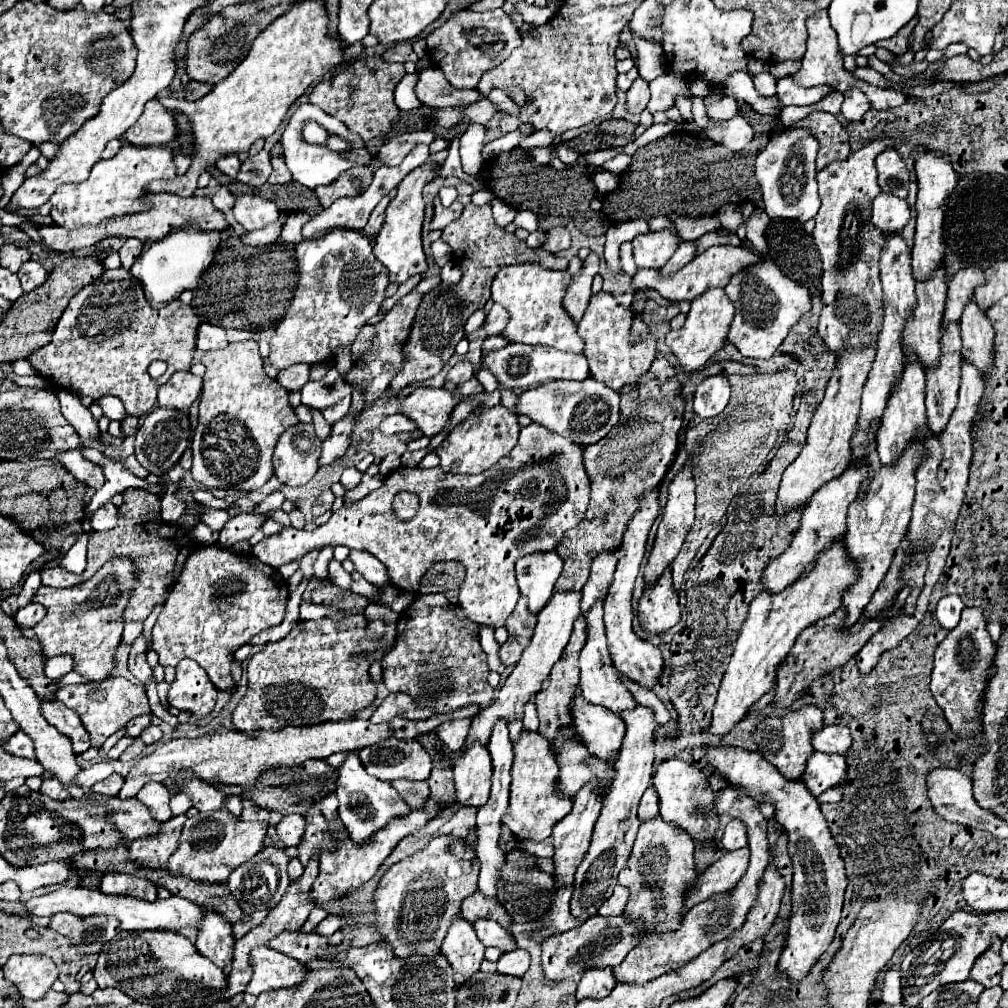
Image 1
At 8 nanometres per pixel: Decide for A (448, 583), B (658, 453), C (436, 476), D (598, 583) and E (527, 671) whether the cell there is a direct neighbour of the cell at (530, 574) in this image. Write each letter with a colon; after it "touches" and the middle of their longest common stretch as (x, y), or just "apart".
A: apart
B: touches (557, 579)
C: touches (524, 556)
D: apart
E: touches (545, 603)

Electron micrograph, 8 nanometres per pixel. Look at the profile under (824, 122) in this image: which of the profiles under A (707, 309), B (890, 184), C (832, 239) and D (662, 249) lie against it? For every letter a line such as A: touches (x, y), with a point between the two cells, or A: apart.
A: apart
B: apart
C: touches (833, 161)
D: apart

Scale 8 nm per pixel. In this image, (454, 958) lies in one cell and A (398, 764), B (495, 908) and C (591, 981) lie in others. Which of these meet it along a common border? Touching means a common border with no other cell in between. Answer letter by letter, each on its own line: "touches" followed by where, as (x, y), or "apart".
A: apart
B: touches (465, 919)
C: apart

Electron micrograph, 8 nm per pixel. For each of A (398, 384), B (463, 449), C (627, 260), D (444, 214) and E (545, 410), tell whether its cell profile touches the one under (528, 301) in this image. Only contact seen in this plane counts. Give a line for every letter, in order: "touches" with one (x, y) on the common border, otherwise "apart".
A: touches (521, 263)
B: apart
C: apart
D: apart
E: apart

